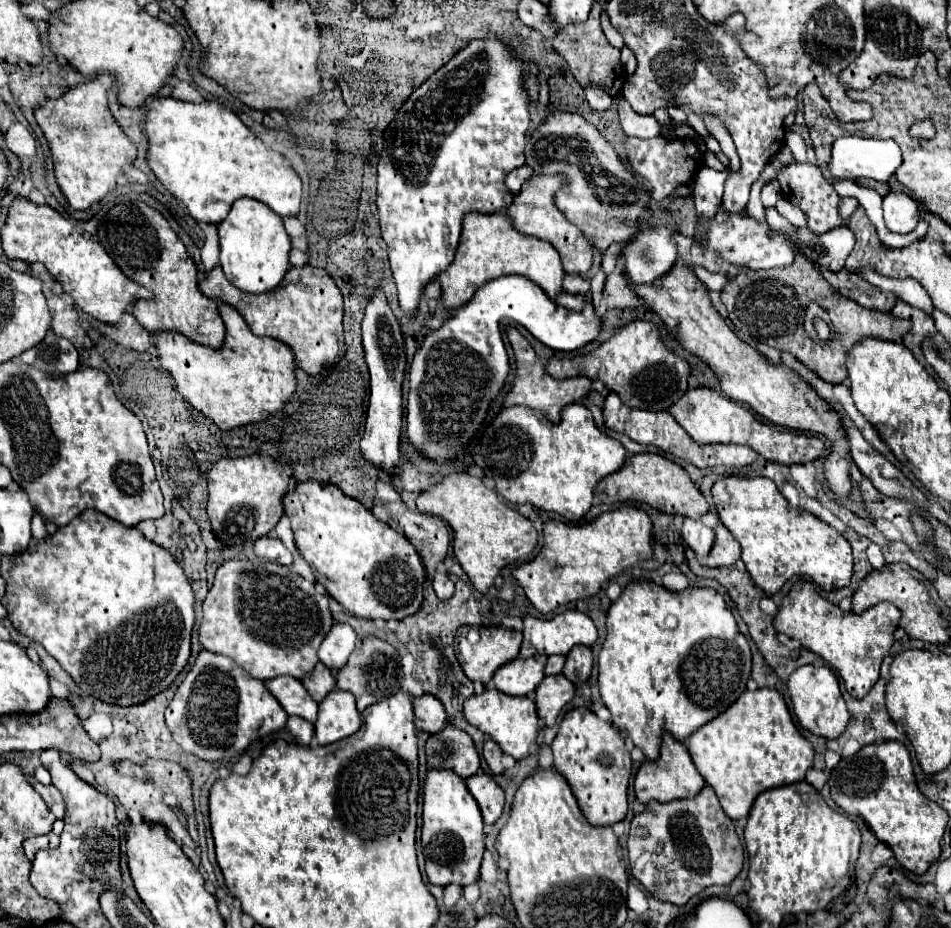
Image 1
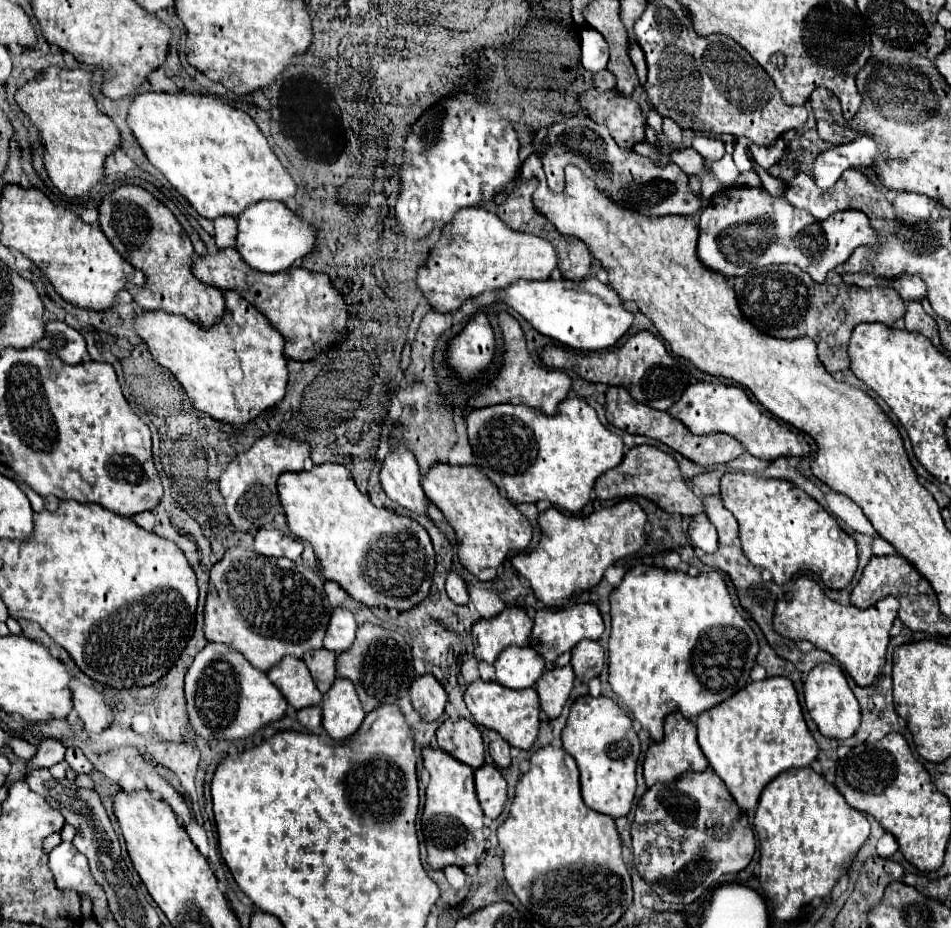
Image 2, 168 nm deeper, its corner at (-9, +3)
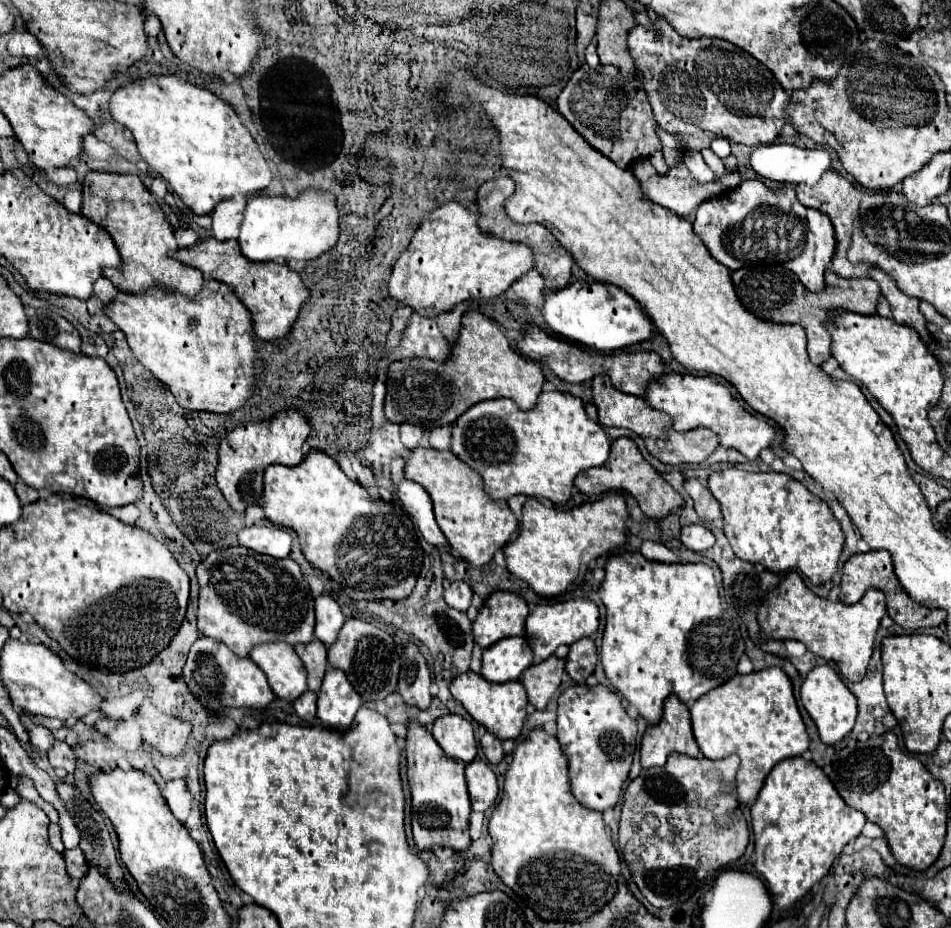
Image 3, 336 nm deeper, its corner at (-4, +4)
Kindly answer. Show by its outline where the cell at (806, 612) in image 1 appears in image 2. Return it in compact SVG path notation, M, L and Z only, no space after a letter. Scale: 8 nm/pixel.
M801 575L793 589L785 593L781 601L777 601L773 627L779 635L801 641L807 639L815 647L831 653L859 687L873 685L881 669L885 667L885 655L889 647L889 629L897 619L899 603L893 597L881 599L879 603L871 605L869 609L857 609L853 605L845 607L837 601L831 601L819 583L809 575Z

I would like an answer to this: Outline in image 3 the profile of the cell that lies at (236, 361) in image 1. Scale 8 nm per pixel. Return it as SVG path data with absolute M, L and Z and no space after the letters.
M206 280L200 294L196 294L194 298L158 286L152 286L152 290L144 290L144 294L118 292L114 300L104 306L104 312L124 332L132 354L164 386L168 386L168 390L182 408L228 414L242 408L244 402L252 396L260 372L252 340L252 318L226 284Z

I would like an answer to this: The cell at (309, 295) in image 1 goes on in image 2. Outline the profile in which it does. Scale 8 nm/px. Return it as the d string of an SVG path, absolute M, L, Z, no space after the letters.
M225 249L195 257L193 275L201 283L221 291L237 291L243 299L247 299L285 337L285 355L295 361L315 359L317 353L327 351L341 341L345 337L343 327L349 327L345 297L333 287L333 281L325 273L315 273L305 267L289 267L267 275L247 267L235 249Z

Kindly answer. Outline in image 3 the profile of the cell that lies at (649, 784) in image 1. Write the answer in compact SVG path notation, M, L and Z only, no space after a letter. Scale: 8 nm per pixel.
M674 694L664 700L664 714L658 724L650 724L642 736L640 762L644 768L664 766L670 752L700 758L702 752L692 736L690 712Z

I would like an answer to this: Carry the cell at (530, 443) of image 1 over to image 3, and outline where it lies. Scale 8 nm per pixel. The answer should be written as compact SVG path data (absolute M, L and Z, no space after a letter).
M542 392L536 406L522 412L512 400L484 400L452 424L452 454L474 468L492 498L514 494L564 504L570 498L578 472L602 466L608 460L610 438L598 422L588 418L584 402L564 392Z

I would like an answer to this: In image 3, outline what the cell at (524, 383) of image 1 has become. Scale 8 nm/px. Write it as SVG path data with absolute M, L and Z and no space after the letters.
M470 310L462 316L456 346L446 360L414 358L396 360L388 366L384 414L390 422L398 424L410 422L420 428L450 426L470 406L482 400L510 398L520 410L530 410L542 392L542 384L544 374L540 366L512 350L508 338L494 320Z

